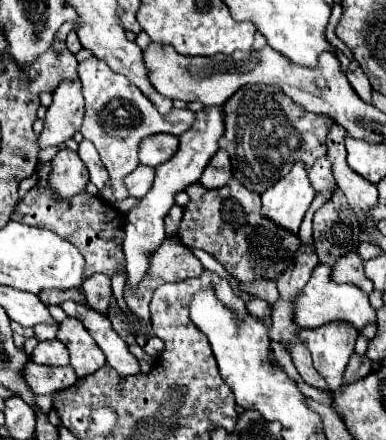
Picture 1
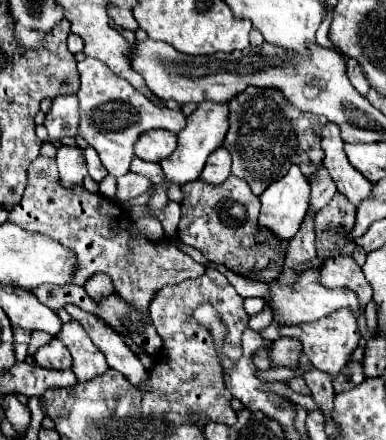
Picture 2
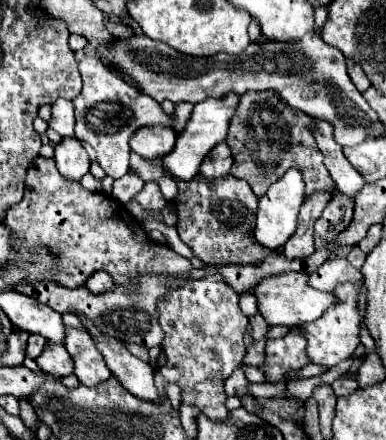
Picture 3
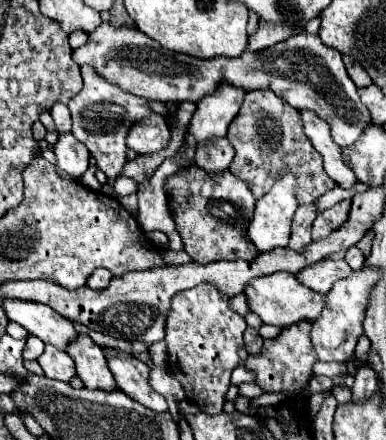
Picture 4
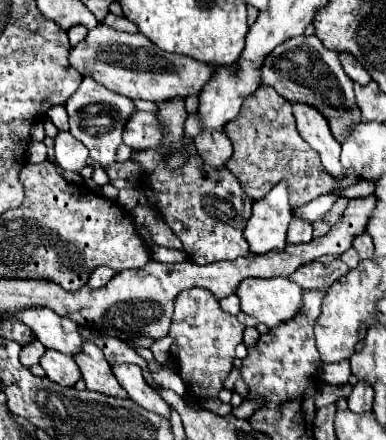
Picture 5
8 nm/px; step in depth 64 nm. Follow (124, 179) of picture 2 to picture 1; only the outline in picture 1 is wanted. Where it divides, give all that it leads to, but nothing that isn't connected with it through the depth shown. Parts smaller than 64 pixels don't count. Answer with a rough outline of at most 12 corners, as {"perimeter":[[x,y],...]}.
{"perimeter":[[148,166],[128,174],[126,186],[134,198],[142,198],[154,182]]}

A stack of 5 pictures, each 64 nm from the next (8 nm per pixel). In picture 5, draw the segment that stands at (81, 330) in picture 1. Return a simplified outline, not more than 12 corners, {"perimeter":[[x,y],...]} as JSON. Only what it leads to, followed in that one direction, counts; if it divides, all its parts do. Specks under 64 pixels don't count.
{"perimeter":[[92,340],[74,360],[88,390],[128,398]]}

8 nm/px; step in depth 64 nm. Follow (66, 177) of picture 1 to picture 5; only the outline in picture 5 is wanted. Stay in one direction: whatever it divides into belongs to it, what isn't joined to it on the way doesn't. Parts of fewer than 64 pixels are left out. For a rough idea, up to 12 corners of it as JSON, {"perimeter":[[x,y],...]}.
{"perimeter":[[70,132],[56,136],[54,152],[62,170],[80,172],[88,148]]}

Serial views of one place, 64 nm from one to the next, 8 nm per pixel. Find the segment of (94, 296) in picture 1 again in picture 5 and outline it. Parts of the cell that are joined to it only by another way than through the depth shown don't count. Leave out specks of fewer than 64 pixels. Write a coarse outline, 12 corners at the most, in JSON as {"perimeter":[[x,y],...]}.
{"perimeter":[[100,266],[92,272],[88,286],[102,288],[116,272]]}

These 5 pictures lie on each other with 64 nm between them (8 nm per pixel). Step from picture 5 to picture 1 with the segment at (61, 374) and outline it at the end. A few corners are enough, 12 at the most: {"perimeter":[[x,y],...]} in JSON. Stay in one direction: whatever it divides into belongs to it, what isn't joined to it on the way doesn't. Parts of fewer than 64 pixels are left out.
{"perimeter":[[44,340],[32,362],[66,366],[68,350],[60,340]]}

